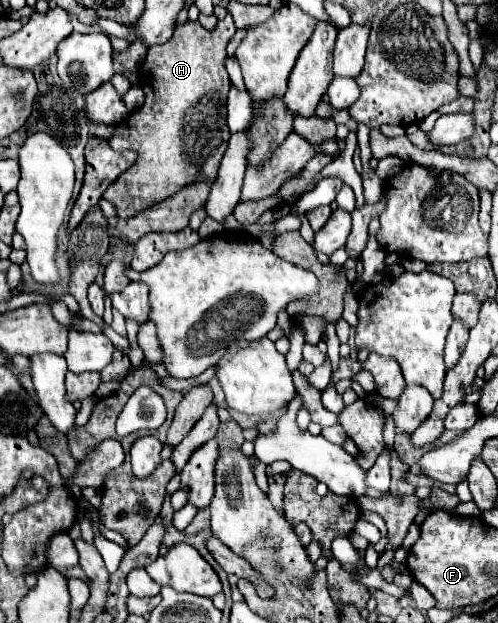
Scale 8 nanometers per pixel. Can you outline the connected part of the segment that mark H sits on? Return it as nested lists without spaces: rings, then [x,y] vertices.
[[[226,16],[222,22],[218,22],[214,32],[204,30],[198,22],[186,22],[176,26],[172,38],[166,44],[148,48],[148,54],[140,66],[140,86],[146,94],[144,104],[130,112],[128,118],[120,124],[120,130],[116,130],[108,144],[114,150],[134,150],[138,154],[132,168],[128,168],[106,192],[104,198],[114,204],[118,218],[126,220],[130,216],[136,216],[138,212],[154,206],[156,202],[162,202],[170,196],[174,196],[178,190],[186,188],[194,182],[214,182],[220,160],[226,152],[230,130],[226,124],[226,96],[230,90],[230,78],[224,72],[224,60],[226,60],[226,44],[234,36],[234,20]]]

